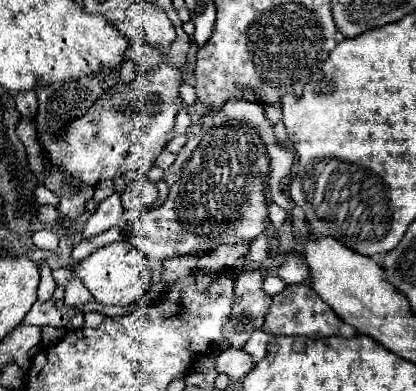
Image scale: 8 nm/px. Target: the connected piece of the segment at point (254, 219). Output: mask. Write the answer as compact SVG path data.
M229 120L221 126L213 126L189 156L179 180L169 188L165 204L159 206L157 210L143 212L135 222L135 226L127 228L125 242L131 242L137 248L141 248L141 252L145 252L145 256L151 262L161 262L163 258L175 258L199 252L209 254L217 250L221 244L251 244L271 224L267 210L269 184L265 184L269 174L271 168L265 142L249 122Z

